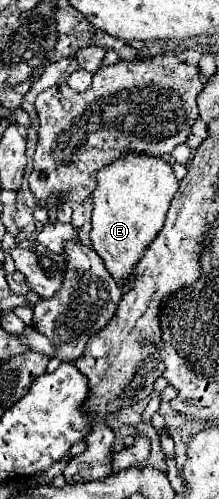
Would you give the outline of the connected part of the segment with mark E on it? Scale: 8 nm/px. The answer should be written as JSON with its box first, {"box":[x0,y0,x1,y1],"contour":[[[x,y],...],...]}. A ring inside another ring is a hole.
{"box":[91,154,179,284],"contour":[[[129,154],[129,156],[121,156],[119,160],[115,160],[113,164],[101,168],[97,172],[97,188],[91,196],[93,200],[93,230],[91,230],[91,246],[93,250],[103,258],[105,268],[109,270],[109,274],[115,278],[117,284],[129,284],[135,280],[137,276],[137,264],[143,258],[143,252],[147,250],[147,246],[155,240],[155,236],[161,232],[163,224],[165,224],[165,216],[171,204],[171,198],[175,196],[179,182],[173,176],[171,166],[163,160],[163,158],[153,158],[153,156],[139,156],[139,154]]]}

